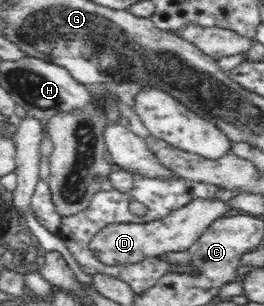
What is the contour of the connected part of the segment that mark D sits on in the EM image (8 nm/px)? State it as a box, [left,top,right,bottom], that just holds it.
[89,198,238,266]

